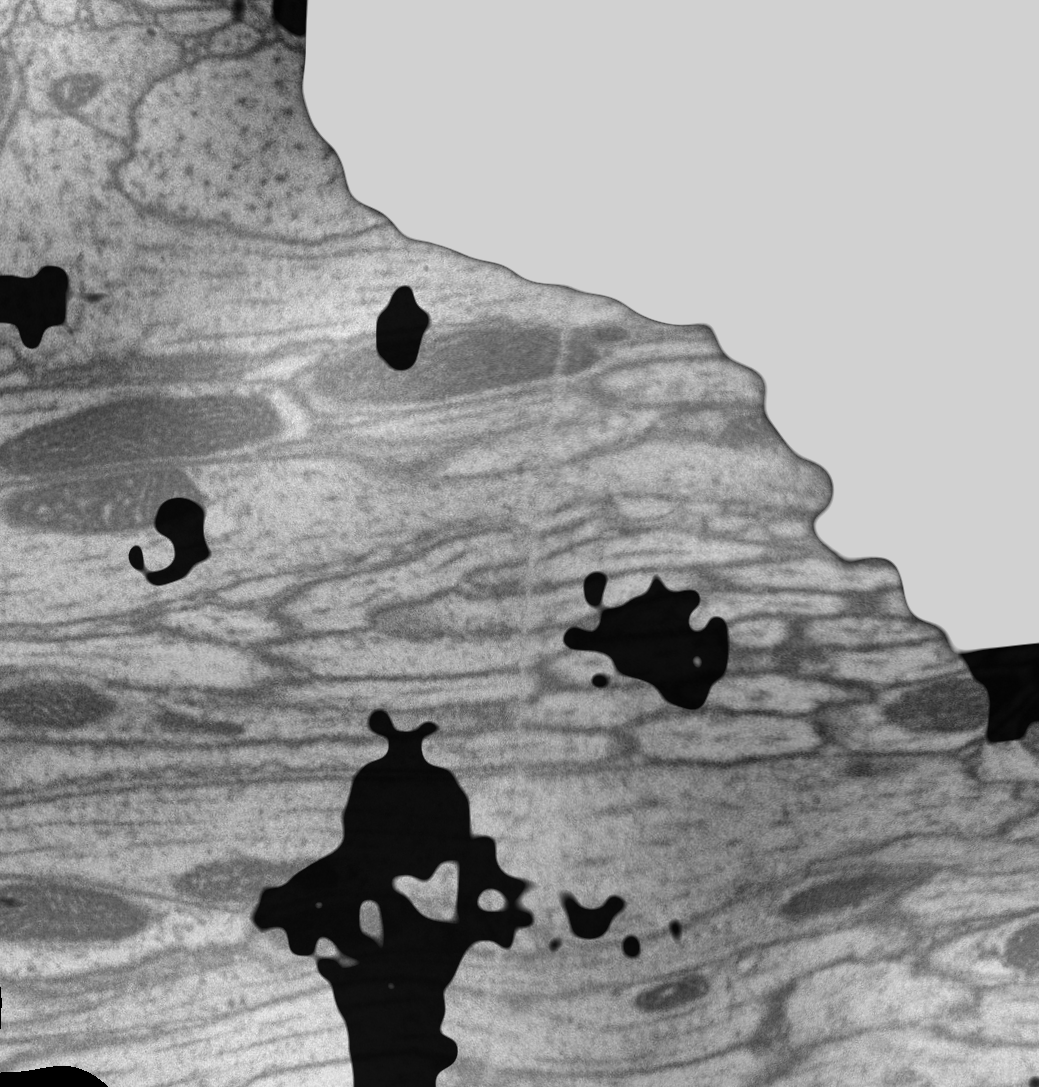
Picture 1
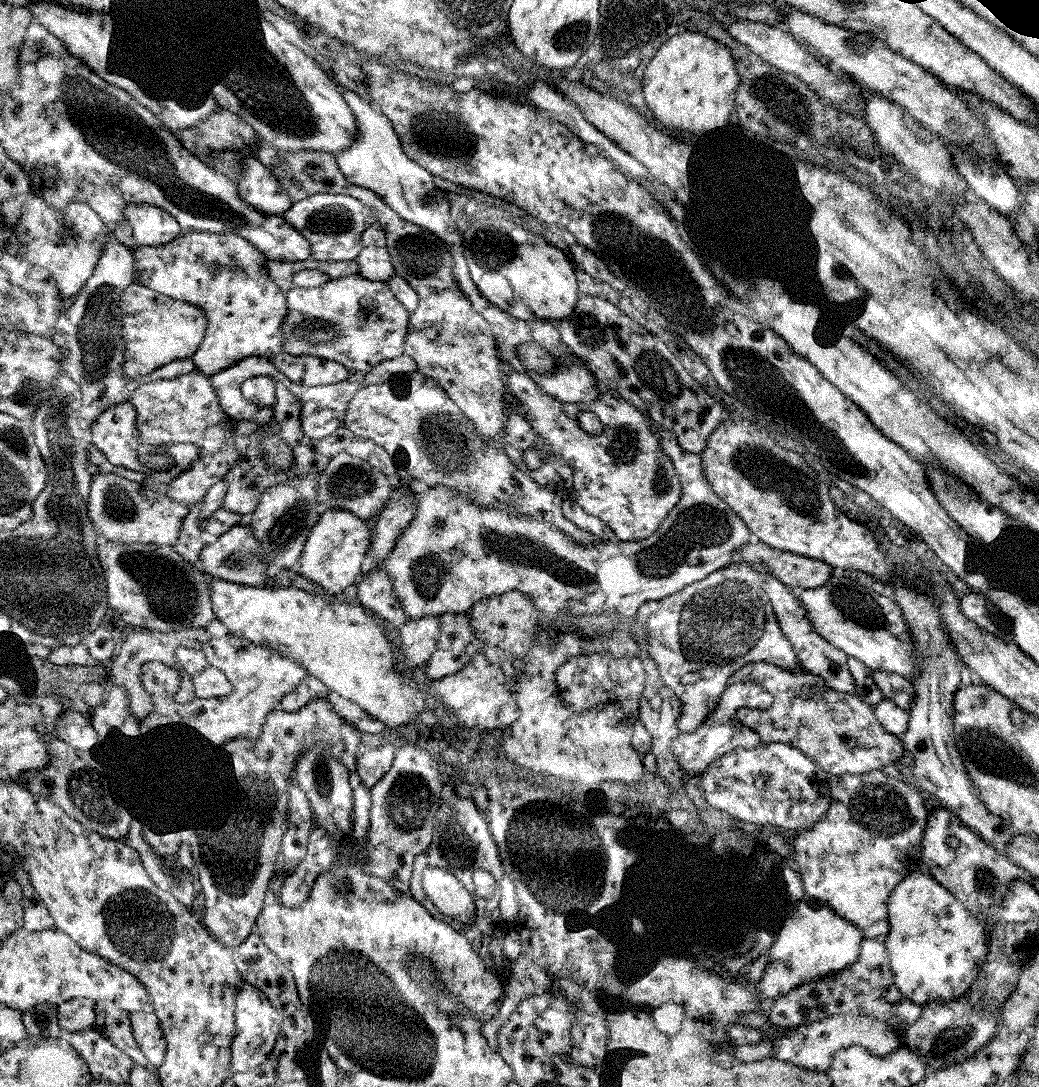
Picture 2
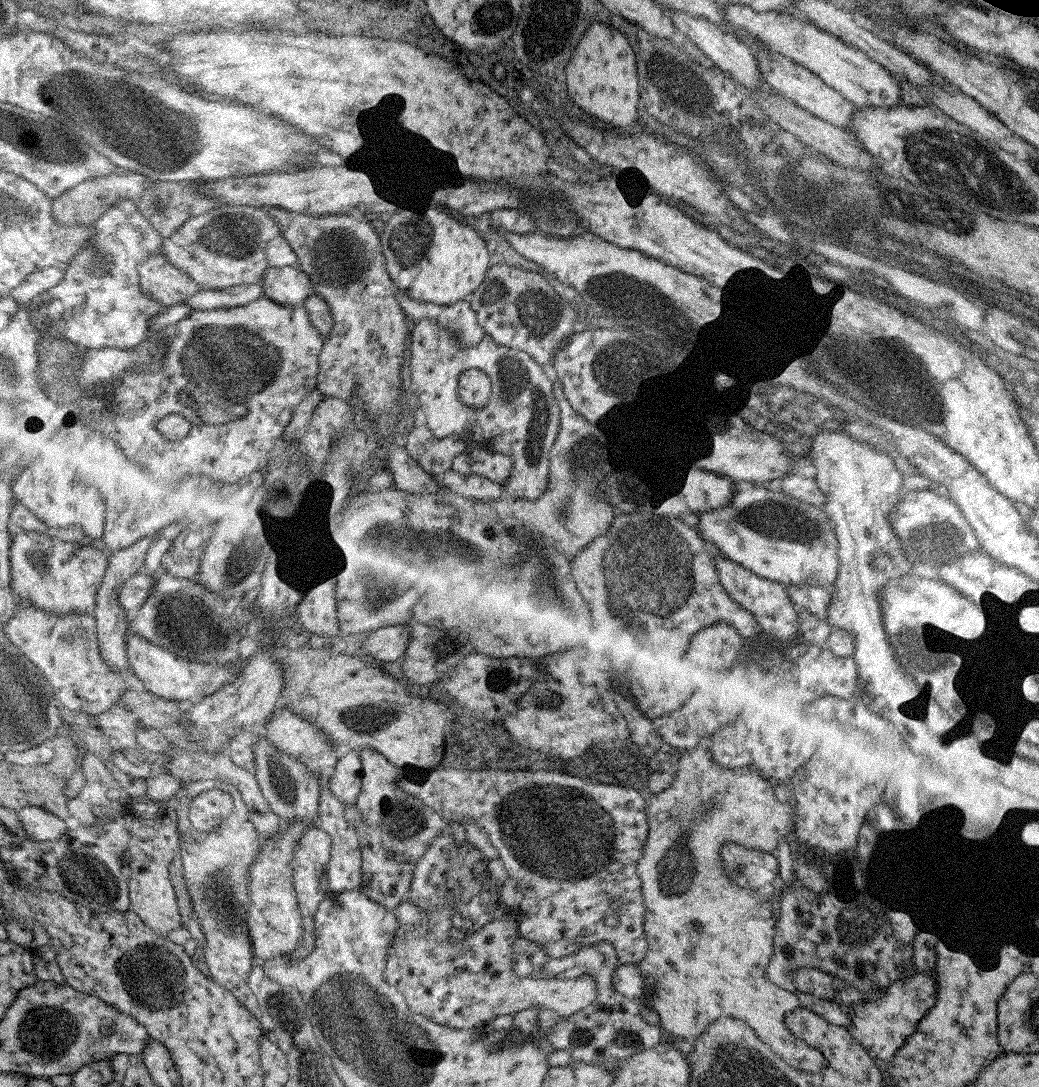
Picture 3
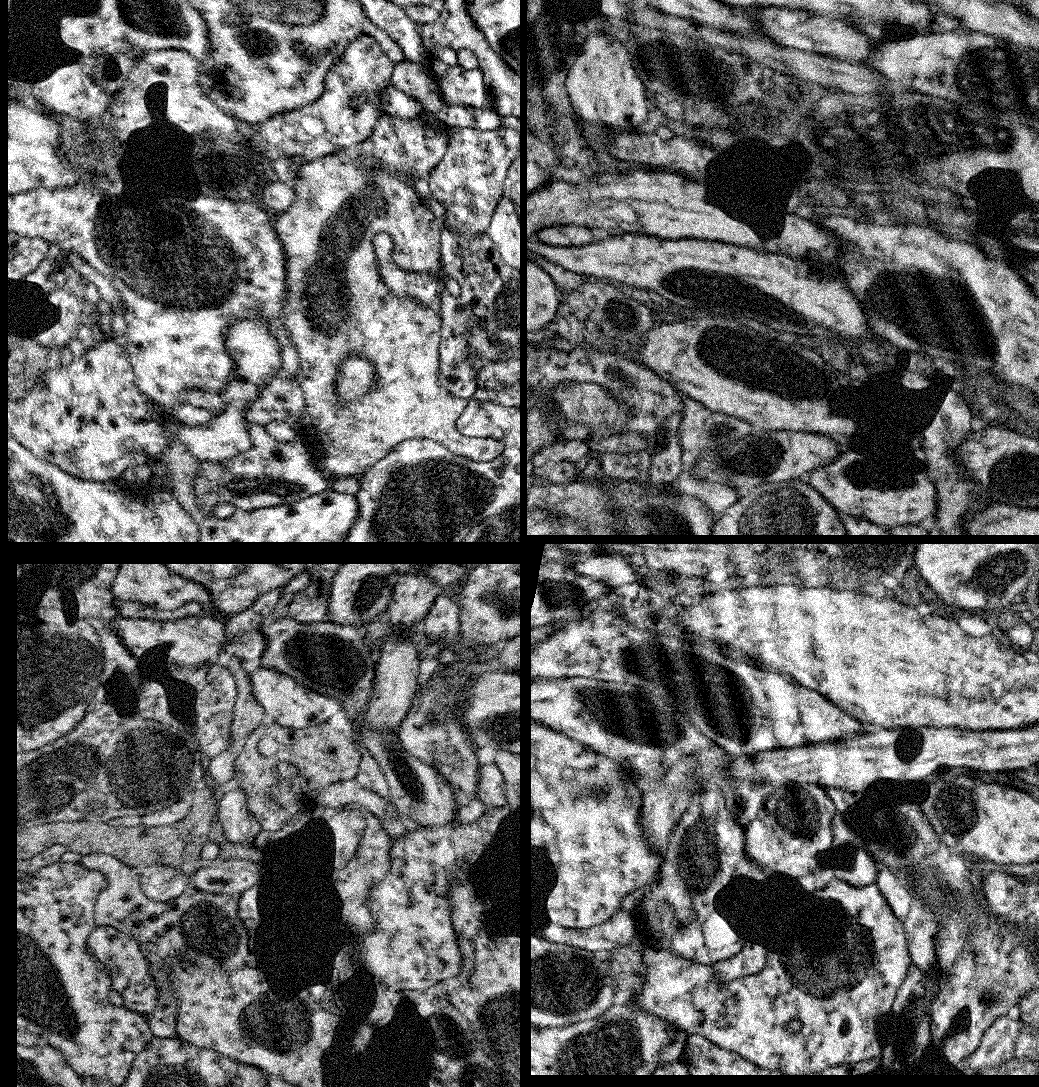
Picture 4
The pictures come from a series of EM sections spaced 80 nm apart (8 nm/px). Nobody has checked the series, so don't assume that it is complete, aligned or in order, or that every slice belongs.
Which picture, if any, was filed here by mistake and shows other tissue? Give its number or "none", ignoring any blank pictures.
1

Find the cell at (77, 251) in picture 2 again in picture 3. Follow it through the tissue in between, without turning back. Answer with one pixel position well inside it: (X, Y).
(0, 317)

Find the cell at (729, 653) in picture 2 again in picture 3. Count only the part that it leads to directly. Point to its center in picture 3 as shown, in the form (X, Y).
(647, 589)

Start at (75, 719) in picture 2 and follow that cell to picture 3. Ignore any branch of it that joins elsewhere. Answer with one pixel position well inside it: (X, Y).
(41, 824)

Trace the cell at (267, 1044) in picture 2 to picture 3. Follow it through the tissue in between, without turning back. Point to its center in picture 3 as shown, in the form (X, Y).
(275, 1067)

